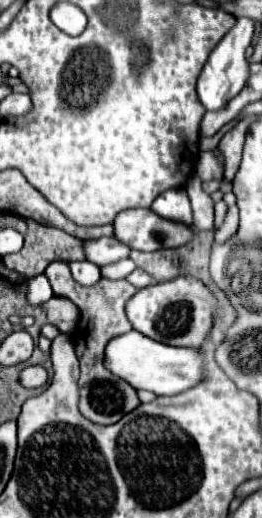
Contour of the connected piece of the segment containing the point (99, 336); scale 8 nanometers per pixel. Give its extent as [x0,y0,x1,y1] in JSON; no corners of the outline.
[45,262,139,424]

